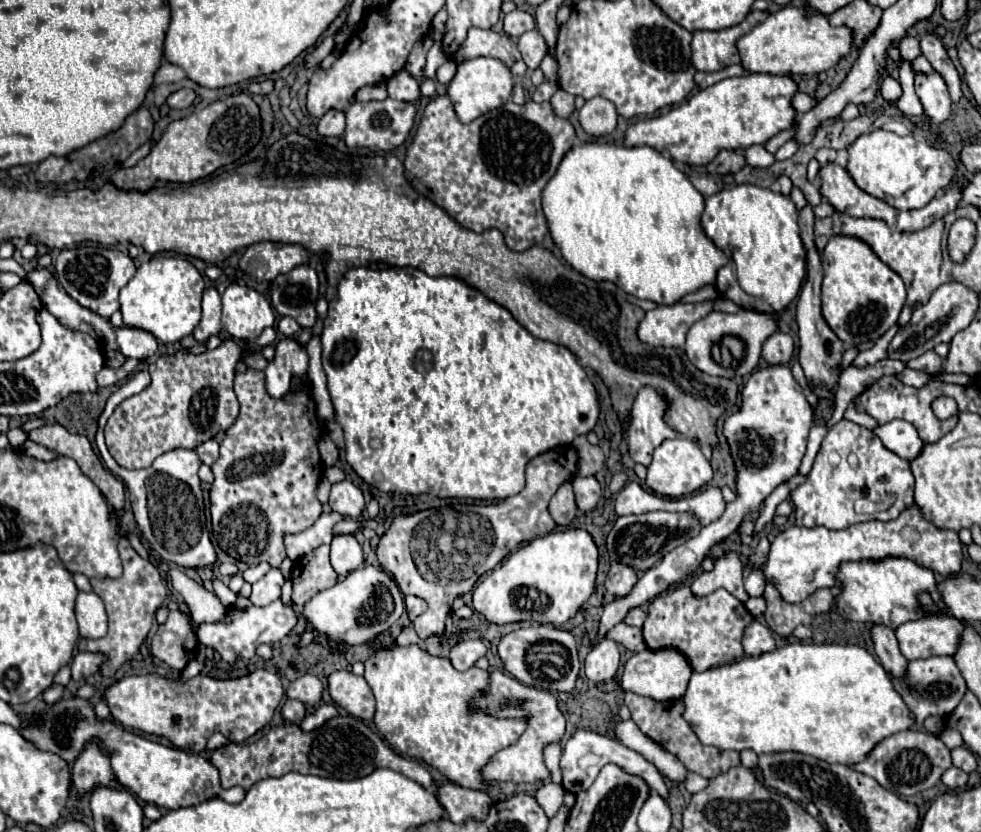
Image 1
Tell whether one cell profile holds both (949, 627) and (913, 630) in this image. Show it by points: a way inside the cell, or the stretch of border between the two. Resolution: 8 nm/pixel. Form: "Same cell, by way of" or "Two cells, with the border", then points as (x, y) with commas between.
Same cell, by way of (917, 629)

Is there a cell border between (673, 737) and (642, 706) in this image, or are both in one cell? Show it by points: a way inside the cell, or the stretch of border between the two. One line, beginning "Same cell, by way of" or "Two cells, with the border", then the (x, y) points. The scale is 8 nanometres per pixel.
Same cell, by way of (656, 723)

